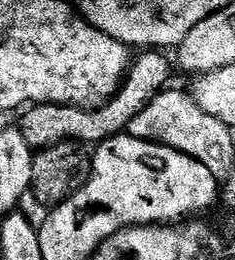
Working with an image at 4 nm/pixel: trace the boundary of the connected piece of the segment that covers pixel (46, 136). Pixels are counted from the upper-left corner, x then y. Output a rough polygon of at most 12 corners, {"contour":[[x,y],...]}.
{"contour":[[159,50],[132,61],[121,89],[96,110],[40,103],[19,129],[35,152],[124,133],[168,87]]}

